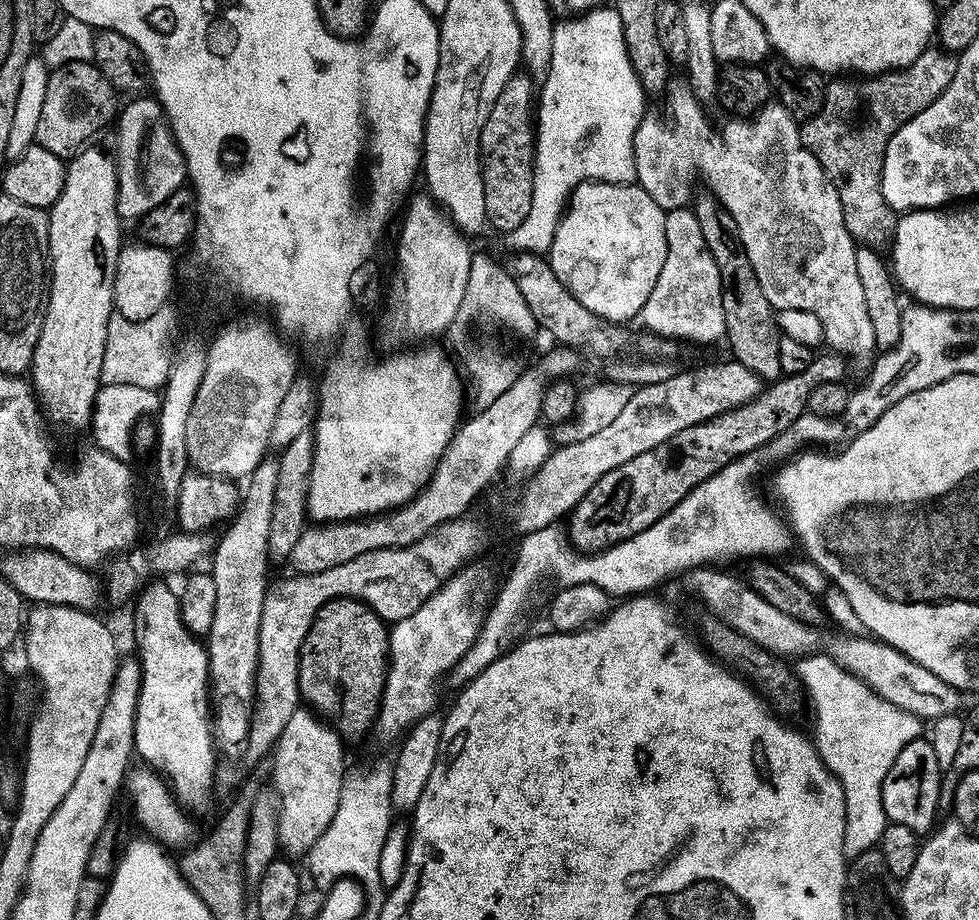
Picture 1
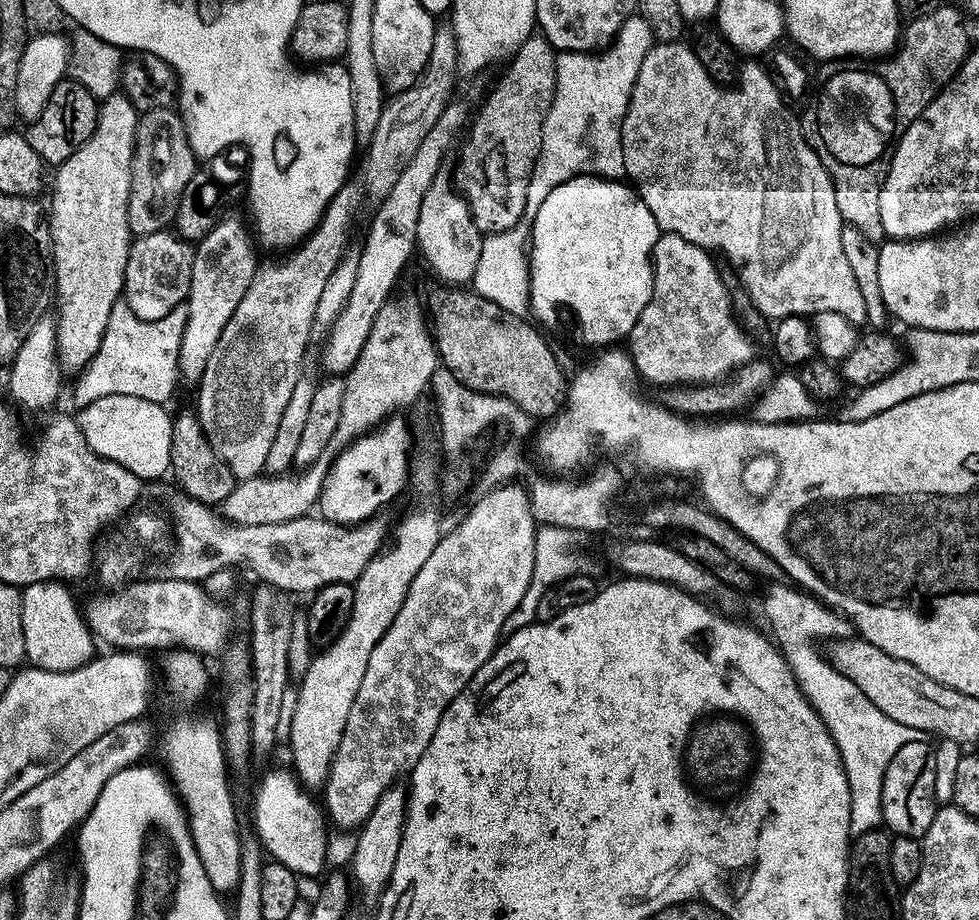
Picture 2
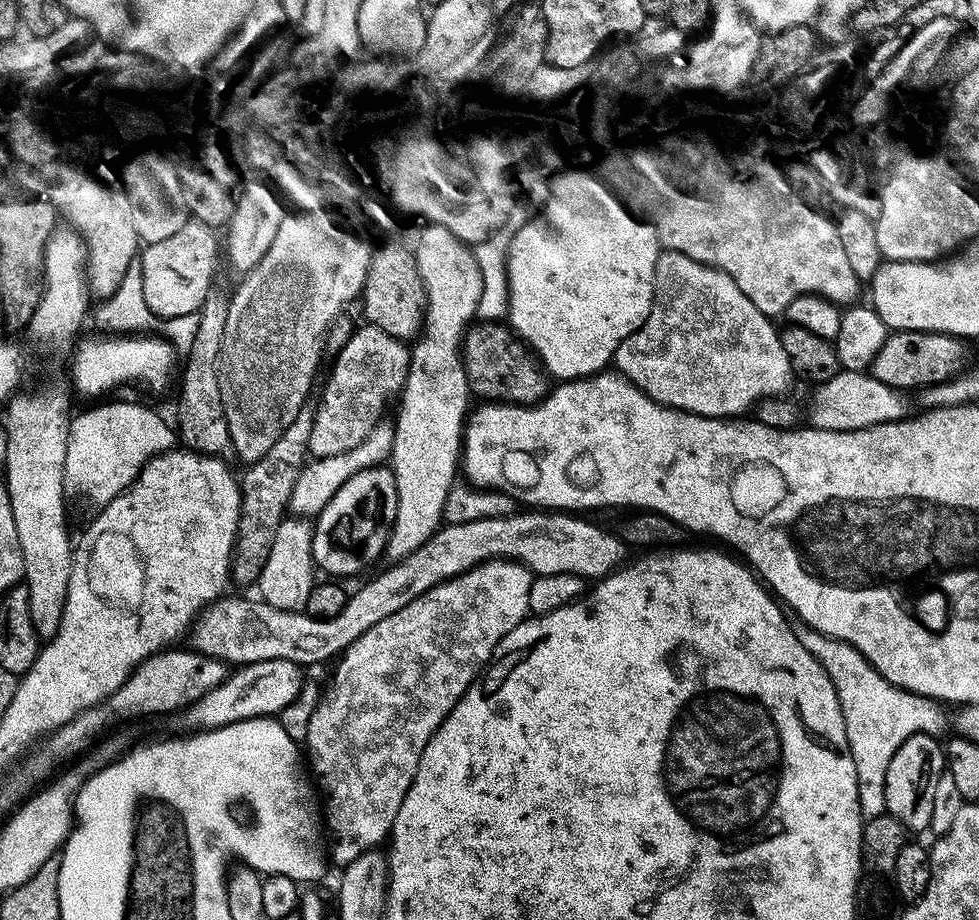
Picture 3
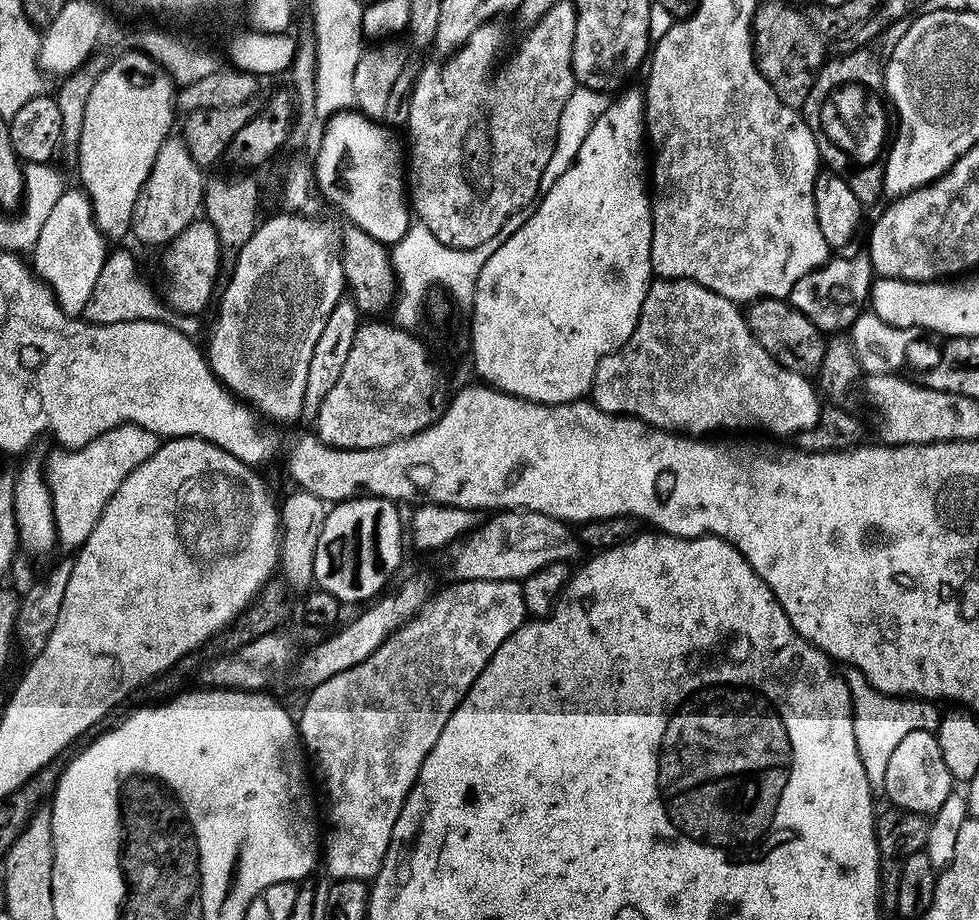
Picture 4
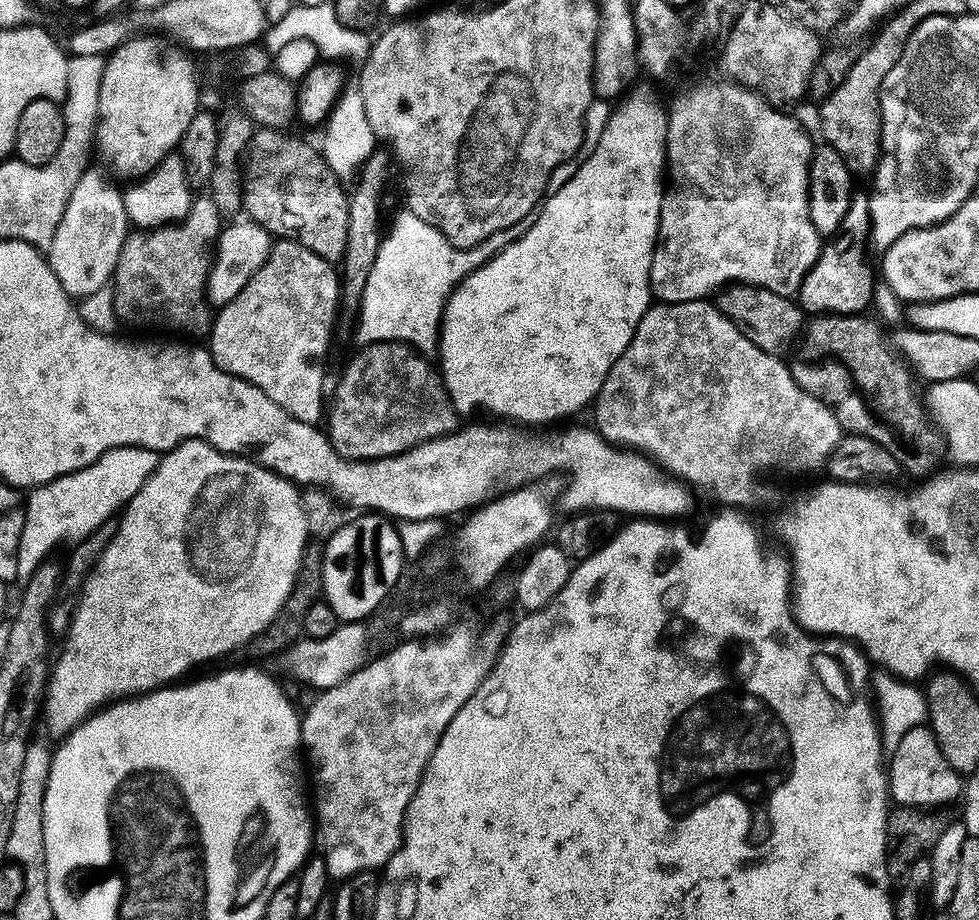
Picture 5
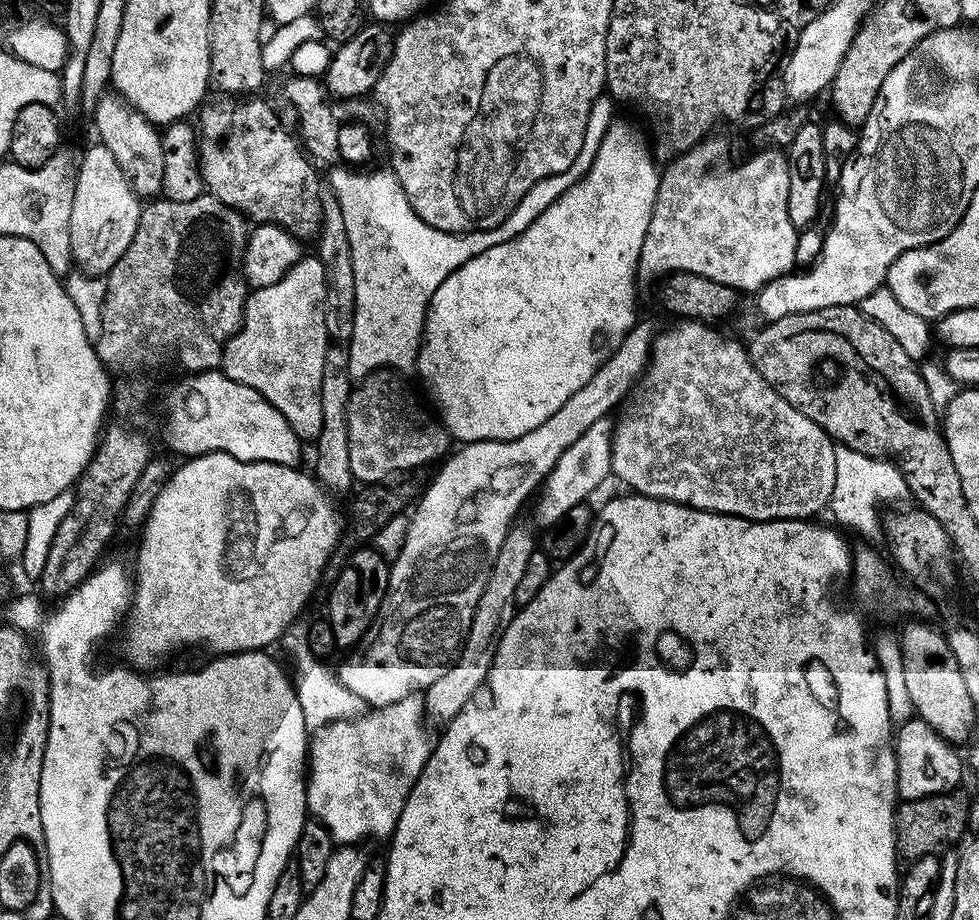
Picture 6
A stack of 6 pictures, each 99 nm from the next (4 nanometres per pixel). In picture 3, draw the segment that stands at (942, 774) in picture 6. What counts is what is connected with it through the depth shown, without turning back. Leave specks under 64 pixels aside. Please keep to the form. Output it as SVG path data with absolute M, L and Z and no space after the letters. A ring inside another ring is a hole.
M919 732L902 746L890 758L890 766L886 770L886 812L887 815L898 818L905 830L912 828L916 832L930 829L930 814L934 807L934 789L938 787L938 778L946 771L946 752L937 737L929 736L927 732Z

